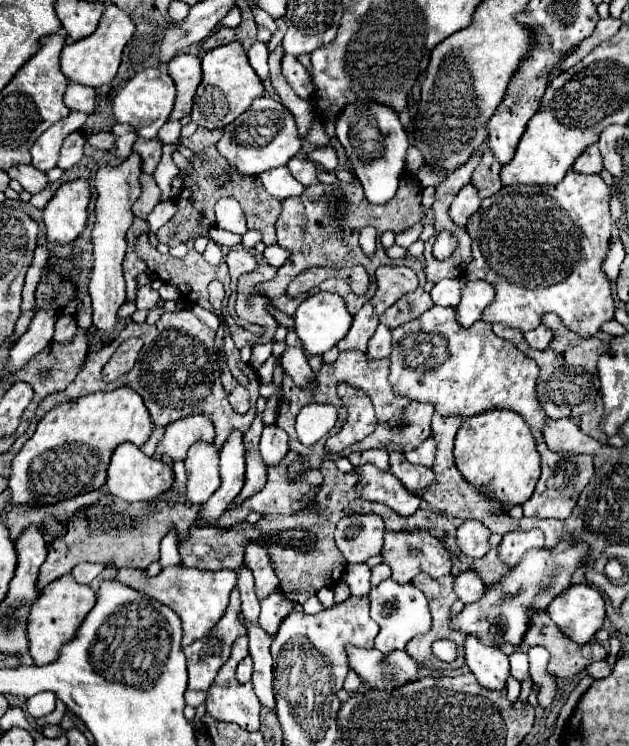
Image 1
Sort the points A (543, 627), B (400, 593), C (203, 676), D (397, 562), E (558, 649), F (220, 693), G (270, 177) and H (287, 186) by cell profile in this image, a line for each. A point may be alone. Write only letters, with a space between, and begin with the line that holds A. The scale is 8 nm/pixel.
A E
B
C
D
F
G H

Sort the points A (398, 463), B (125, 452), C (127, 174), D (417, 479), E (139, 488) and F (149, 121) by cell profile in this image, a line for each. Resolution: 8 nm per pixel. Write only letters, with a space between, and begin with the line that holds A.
A D
B E
C
F

